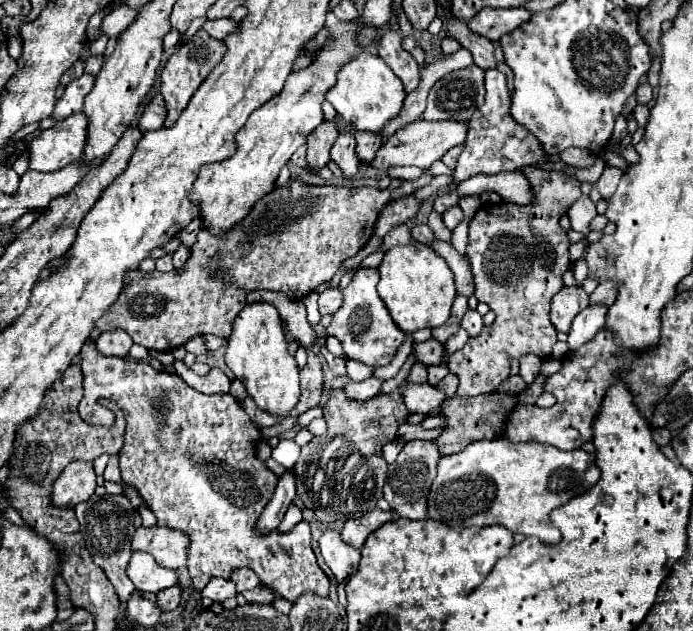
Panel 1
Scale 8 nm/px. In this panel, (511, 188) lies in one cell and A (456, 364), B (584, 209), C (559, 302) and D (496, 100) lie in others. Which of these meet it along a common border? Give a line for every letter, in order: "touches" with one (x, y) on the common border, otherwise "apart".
A: touches (530, 191)
B: apart
C: apart
D: touches (487, 174)

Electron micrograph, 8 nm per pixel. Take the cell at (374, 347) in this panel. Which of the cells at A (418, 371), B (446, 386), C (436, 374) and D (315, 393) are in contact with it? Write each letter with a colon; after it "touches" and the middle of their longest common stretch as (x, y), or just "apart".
A: apart
B: apart
C: apart
D: apart

